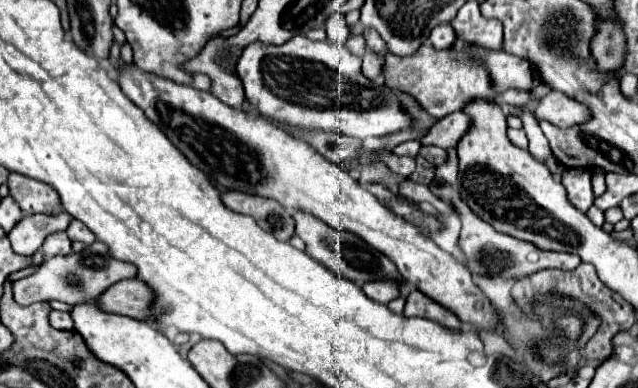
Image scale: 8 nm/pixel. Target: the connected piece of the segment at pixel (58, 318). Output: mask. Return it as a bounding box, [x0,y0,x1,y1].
[49,311,73,329]

